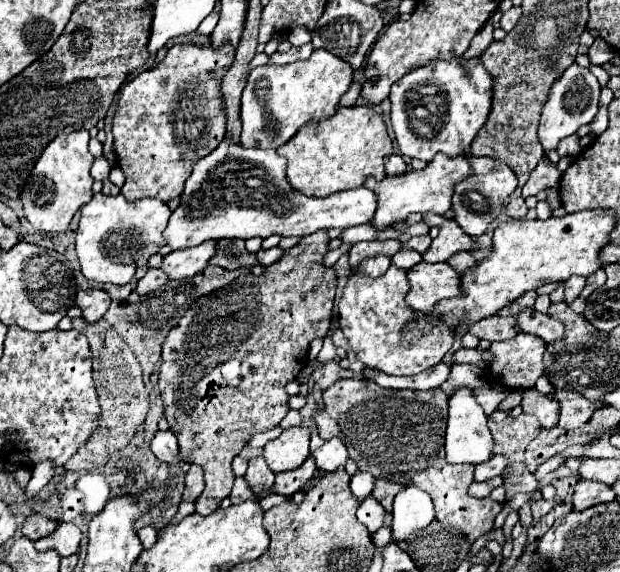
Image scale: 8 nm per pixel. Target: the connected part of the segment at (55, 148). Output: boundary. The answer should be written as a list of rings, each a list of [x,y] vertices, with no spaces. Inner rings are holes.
[[[73,131],[67,135],[59,135],[51,141],[45,151],[41,153],[39,161],[35,163],[31,177],[23,189],[19,199],[25,207],[25,219],[39,231],[47,233],[63,233],[67,231],[73,215],[91,201],[93,191],[93,177],[89,173],[93,165],[93,155],[87,149],[89,133],[87,131]]]

